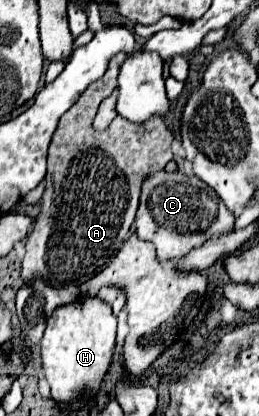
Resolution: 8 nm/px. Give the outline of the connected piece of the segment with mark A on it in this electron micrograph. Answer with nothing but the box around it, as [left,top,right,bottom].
[23,54,173,286]

